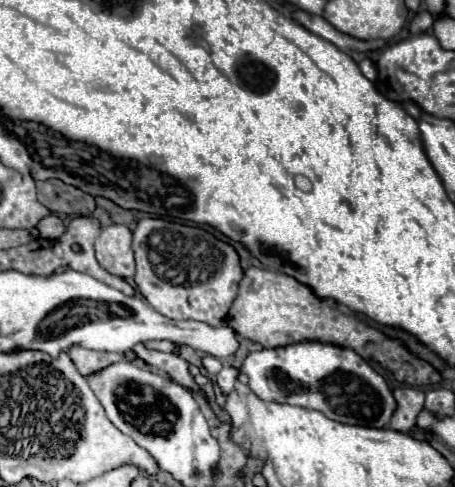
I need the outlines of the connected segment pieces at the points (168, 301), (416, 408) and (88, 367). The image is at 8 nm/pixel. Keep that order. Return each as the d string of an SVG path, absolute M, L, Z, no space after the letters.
M143 218L137 222L137 228L133 232L133 252L137 264L135 284L157 312L165 314L171 320L197 320L213 328L221 326L227 320L227 308L231 306L231 300L235 300L237 284L243 278L239 256L233 246L195 226L183 226L161 218Z
M407 386L397 388L393 394L397 400L397 412L391 418L389 426L397 432L407 432L411 426L415 426L415 418L423 410L425 394L419 388L407 388Z
M71 348L69 350L69 356L73 360L73 364L77 366L79 374L81 376L91 376L91 374L97 374L101 372L103 368L123 360L121 354L113 354L113 352L95 352L95 350L85 350L85 348Z

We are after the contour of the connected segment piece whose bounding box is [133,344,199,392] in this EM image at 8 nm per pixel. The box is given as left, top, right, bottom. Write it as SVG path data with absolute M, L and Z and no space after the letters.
M137 344L137 346L133 348L133 352L135 352L141 360L145 360L147 364L151 364L151 366L155 366L155 368L163 368L165 372L169 372L169 376L171 376L175 382L179 382L181 386L187 386L187 388L193 388L193 390L199 392L199 386L195 384L193 376L189 374L189 364L187 364L183 358L179 358L179 356L175 356L175 354L165 354L165 352L147 350L143 344Z

